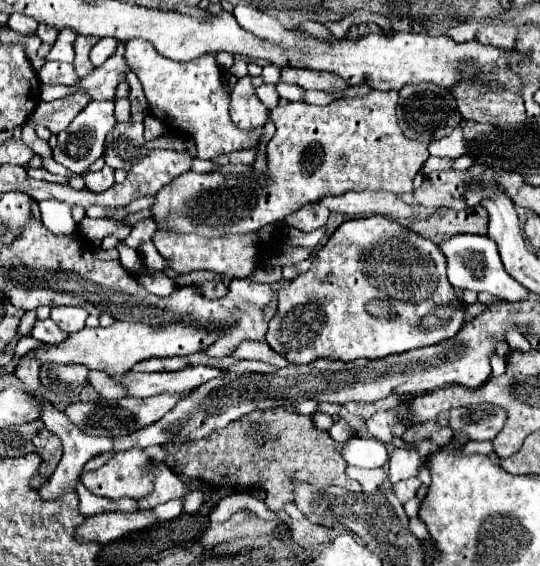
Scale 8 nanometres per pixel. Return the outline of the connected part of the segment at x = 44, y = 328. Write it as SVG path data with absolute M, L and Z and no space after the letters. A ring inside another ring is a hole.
M44 319L44 321L36 321L32 329L32 337L48 345L60 345L68 337L68 333L62 333L62 329L58 329L58 325L54 325L52 319Z

